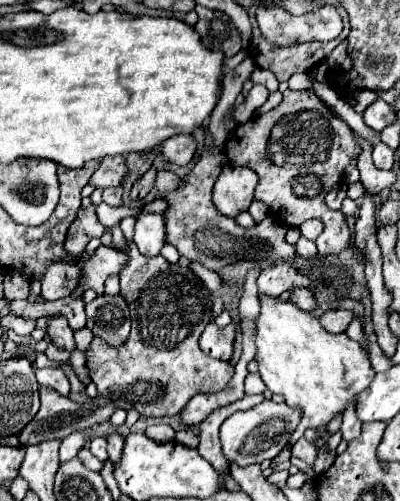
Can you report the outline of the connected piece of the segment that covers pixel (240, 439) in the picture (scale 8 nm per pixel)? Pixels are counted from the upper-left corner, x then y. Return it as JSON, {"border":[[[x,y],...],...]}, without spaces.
{"border":[[[264,400],[262,404],[246,412],[234,412],[220,426],[220,440],[222,440],[224,456],[228,458],[228,462],[238,462],[240,466],[262,464],[264,460],[272,460],[288,444],[290,434],[296,430],[300,422],[300,416],[302,416],[300,408],[292,408],[286,402],[276,404],[274,400]]]}

